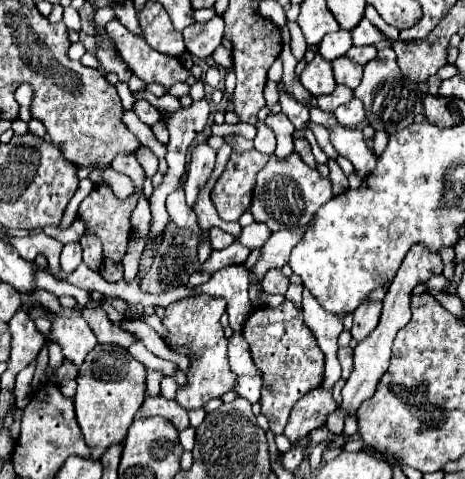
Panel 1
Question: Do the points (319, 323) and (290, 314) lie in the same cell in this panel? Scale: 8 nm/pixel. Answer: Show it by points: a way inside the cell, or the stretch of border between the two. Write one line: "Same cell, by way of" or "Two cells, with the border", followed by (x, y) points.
Two cells, with the border (302, 308), (305, 324), (315, 335), (323, 354), (325, 354), (325, 373), (321, 386)

